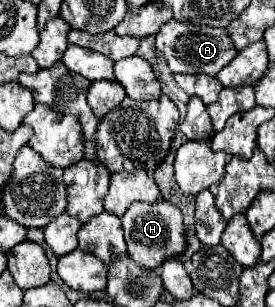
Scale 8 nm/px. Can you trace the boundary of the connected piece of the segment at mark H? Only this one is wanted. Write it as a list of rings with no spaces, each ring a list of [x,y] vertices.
[[[157,200],[153,204],[133,202],[129,210],[123,214],[125,242],[127,254],[143,268],[157,268],[167,258],[177,258],[185,250],[185,230],[183,230],[183,214],[177,206],[167,200]]]

